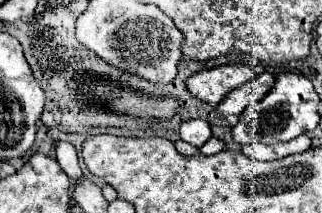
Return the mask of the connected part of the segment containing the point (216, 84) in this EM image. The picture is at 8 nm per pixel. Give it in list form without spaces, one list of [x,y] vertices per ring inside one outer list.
[[[233,62],[211,70],[201,70],[187,80],[187,88],[193,96],[217,106],[231,90],[251,80],[257,70],[245,62]]]

